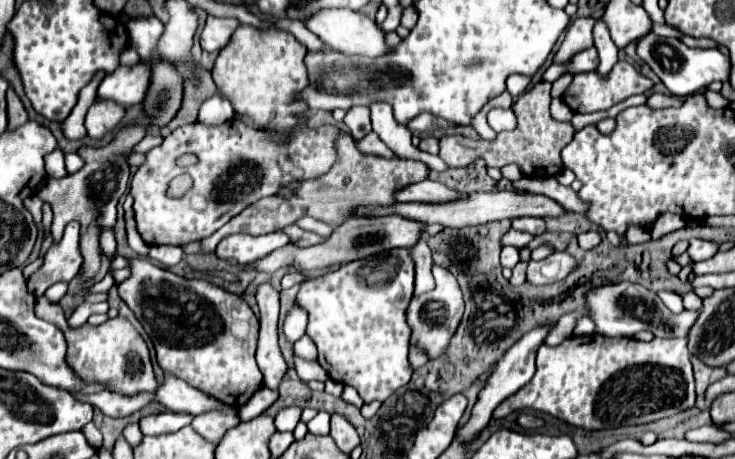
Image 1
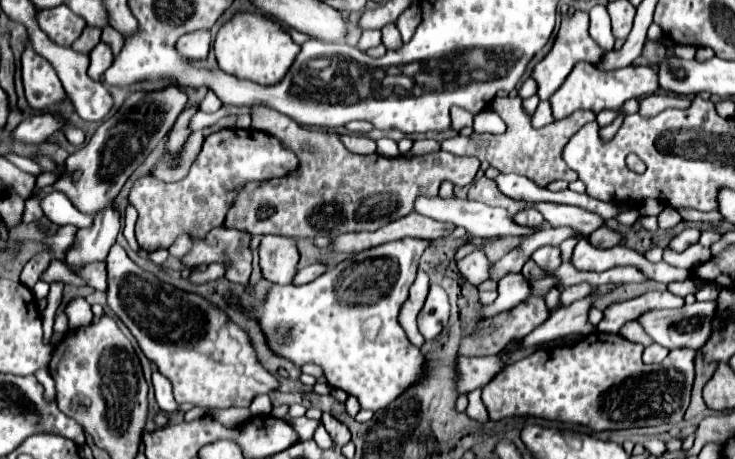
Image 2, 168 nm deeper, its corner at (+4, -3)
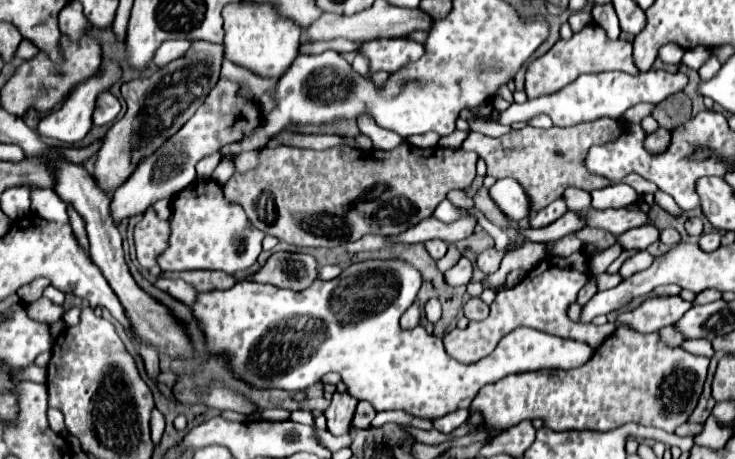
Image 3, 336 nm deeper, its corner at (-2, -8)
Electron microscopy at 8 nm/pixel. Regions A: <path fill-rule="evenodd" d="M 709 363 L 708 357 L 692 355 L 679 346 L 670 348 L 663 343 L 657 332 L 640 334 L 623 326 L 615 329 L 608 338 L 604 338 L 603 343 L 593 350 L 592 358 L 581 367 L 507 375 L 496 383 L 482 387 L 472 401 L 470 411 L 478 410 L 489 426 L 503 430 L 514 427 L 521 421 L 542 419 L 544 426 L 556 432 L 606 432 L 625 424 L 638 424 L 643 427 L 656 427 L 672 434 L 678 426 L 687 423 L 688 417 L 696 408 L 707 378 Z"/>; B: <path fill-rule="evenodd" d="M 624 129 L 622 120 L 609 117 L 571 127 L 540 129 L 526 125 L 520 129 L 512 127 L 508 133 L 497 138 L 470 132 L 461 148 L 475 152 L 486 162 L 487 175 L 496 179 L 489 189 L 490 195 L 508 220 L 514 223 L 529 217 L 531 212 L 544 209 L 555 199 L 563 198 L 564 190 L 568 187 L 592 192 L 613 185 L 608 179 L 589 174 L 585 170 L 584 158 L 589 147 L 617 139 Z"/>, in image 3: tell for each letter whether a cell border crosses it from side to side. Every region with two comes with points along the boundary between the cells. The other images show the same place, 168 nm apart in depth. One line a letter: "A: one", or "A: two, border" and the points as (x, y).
A: one
B: two, border (496, 180), (505, 177), (514, 178), (530, 197), (531, 211)

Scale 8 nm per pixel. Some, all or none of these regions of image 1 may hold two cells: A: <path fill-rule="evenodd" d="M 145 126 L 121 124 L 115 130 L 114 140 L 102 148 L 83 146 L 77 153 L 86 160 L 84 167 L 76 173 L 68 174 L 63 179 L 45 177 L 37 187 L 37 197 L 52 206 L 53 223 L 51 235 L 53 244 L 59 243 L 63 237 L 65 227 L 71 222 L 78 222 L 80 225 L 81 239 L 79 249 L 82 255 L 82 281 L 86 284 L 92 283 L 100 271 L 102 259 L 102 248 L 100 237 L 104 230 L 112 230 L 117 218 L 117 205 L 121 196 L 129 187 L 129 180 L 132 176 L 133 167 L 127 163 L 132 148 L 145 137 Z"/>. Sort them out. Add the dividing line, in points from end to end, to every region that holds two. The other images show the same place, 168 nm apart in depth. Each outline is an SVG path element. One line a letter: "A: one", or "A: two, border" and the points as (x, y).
A: one

